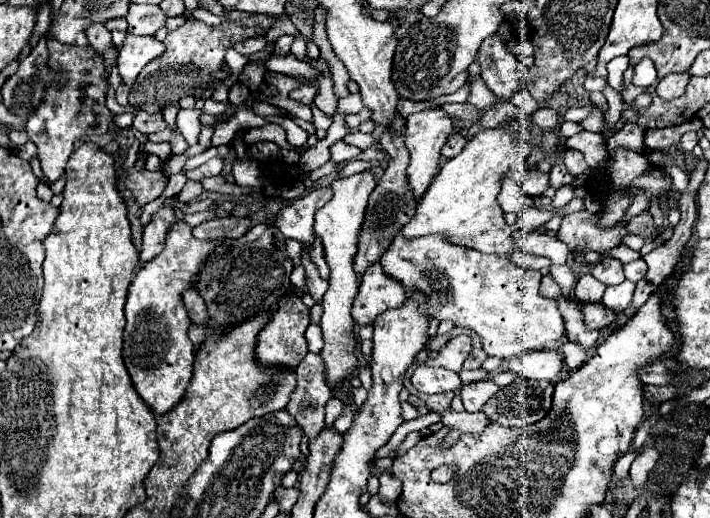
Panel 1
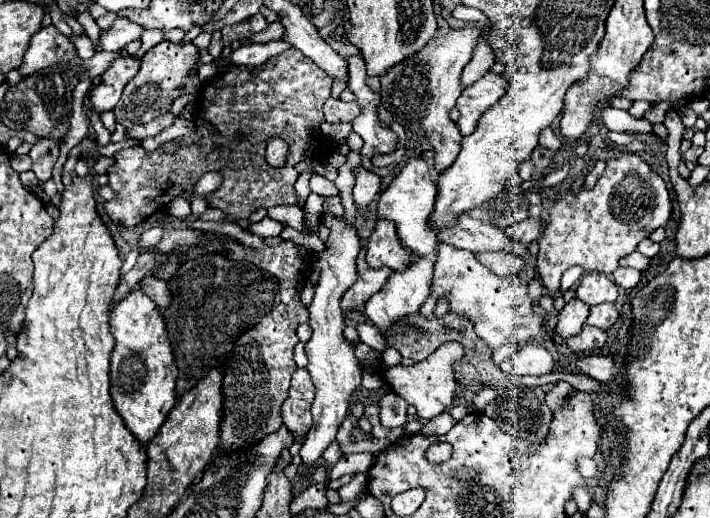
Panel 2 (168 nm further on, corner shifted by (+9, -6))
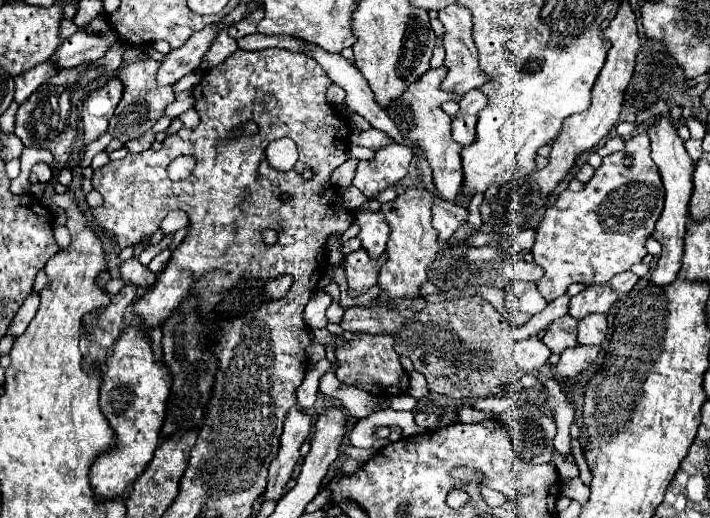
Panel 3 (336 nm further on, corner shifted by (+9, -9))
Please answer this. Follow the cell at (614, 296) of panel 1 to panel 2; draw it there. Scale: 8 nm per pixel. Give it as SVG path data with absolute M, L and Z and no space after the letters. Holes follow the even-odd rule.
M601 303L597 307L591 307L589 311L591 313L589 313L585 323L591 325L591 327L599 327L603 331L607 331L617 321L617 317L619 317L619 313L615 309L615 303Z

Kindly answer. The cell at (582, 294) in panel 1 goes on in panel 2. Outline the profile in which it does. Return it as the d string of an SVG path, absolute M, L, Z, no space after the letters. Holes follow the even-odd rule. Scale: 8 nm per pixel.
M579 299L569 301L569 303L561 309L561 313L559 313L559 319L557 319L559 325L555 327L557 335L559 335L561 339L569 339L569 337L573 337L573 335L579 335L583 323L585 323L585 319L587 319L587 315L589 315L589 307L585 307L585 303L581 303Z

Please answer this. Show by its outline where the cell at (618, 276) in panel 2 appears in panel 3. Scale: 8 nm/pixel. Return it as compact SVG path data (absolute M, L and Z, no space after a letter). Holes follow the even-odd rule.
M627 270L627 272L617 274L609 284L611 284L611 288L613 288L615 292L629 292L629 290L637 284L637 280L639 280L639 276L633 274L631 270Z

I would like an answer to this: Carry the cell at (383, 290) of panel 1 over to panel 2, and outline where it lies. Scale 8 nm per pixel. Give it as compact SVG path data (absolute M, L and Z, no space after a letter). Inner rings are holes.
M365 249L359 251L357 257L357 281L349 287L349 291L341 297L341 307L345 311L353 311L353 309L361 309L367 299L385 285L387 277L389 277L391 269L389 267L381 267L381 269L373 269L367 265L365 261Z

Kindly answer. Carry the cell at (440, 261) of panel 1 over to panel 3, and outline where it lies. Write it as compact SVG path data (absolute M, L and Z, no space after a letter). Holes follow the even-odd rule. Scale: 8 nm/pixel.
M363 212L355 216L355 222L361 226L359 240L367 254L377 260L385 252L385 242L389 238L389 224L385 222L385 216L381 212Z

